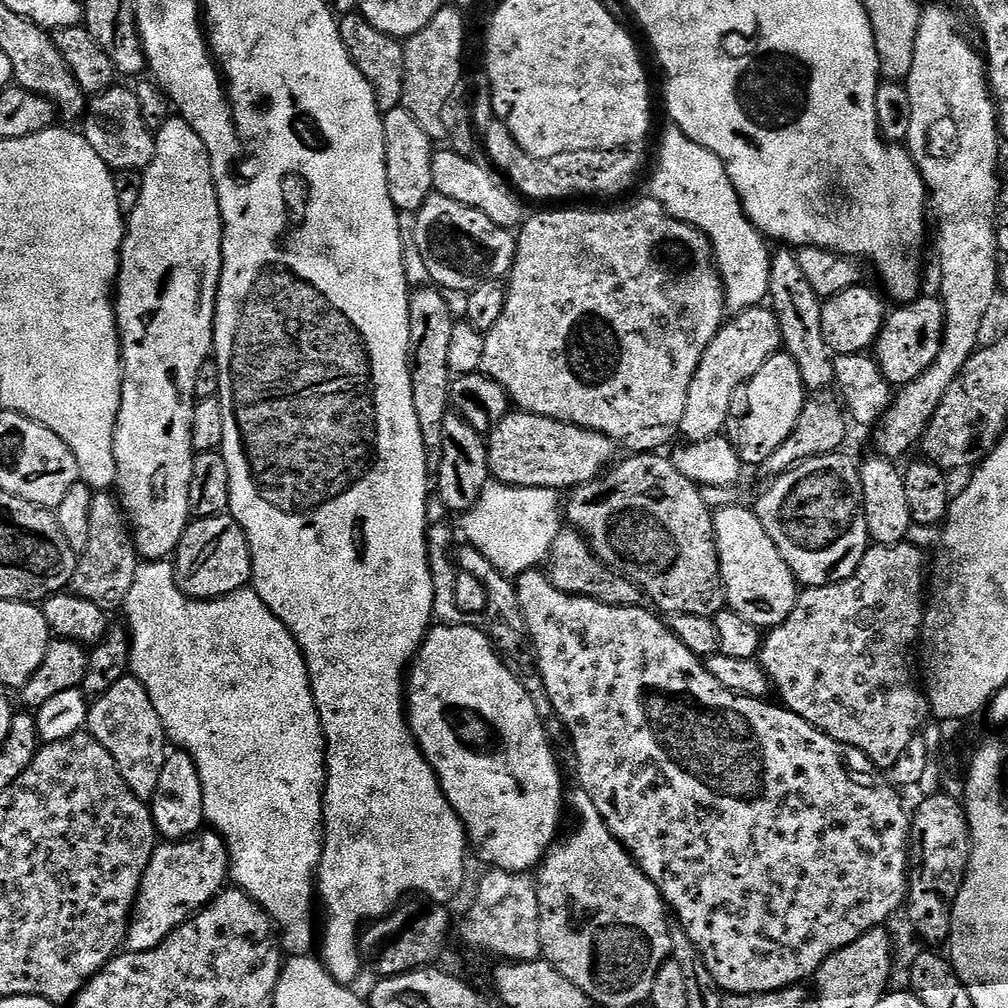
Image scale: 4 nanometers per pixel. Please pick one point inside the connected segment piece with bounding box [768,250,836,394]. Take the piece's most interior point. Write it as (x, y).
(799, 311)

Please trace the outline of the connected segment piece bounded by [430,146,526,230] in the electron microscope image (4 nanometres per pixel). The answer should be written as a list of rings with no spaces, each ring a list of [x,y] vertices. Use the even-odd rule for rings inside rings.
[[[444,146],[444,149],[433,151],[432,161],[430,162],[430,174],[434,178],[432,183],[435,195],[445,196],[454,202],[462,202],[462,206],[470,206],[474,210],[478,210],[482,214],[486,214],[486,218],[490,218],[490,222],[494,222],[498,226],[509,230],[519,229],[522,221],[525,219],[526,211],[520,205],[521,197],[508,189],[508,184],[500,176],[495,176],[490,169],[484,164],[479,164],[479,159],[471,156],[463,156],[457,152],[452,151],[451,147]]]

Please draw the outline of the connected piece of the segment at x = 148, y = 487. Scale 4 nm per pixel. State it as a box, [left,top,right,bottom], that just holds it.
[114,118,224,561]

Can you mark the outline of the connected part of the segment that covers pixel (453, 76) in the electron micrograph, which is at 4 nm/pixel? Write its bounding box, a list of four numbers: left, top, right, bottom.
[402,6,465,142]

